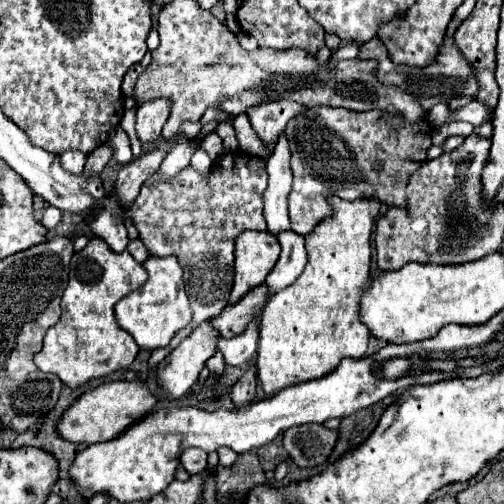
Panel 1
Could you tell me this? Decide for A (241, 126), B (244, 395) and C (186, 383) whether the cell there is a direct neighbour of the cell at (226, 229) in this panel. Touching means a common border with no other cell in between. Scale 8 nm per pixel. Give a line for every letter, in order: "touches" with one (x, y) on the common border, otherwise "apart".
A: touches (248, 153)
B: apart
C: touches (179, 343)

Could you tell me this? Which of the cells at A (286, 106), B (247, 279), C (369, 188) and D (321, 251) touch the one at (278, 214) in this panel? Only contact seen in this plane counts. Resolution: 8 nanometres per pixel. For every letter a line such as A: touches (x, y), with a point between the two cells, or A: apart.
A: touches (276, 141)
B: touches (270, 233)
C: touches (291, 179)
D: apart

